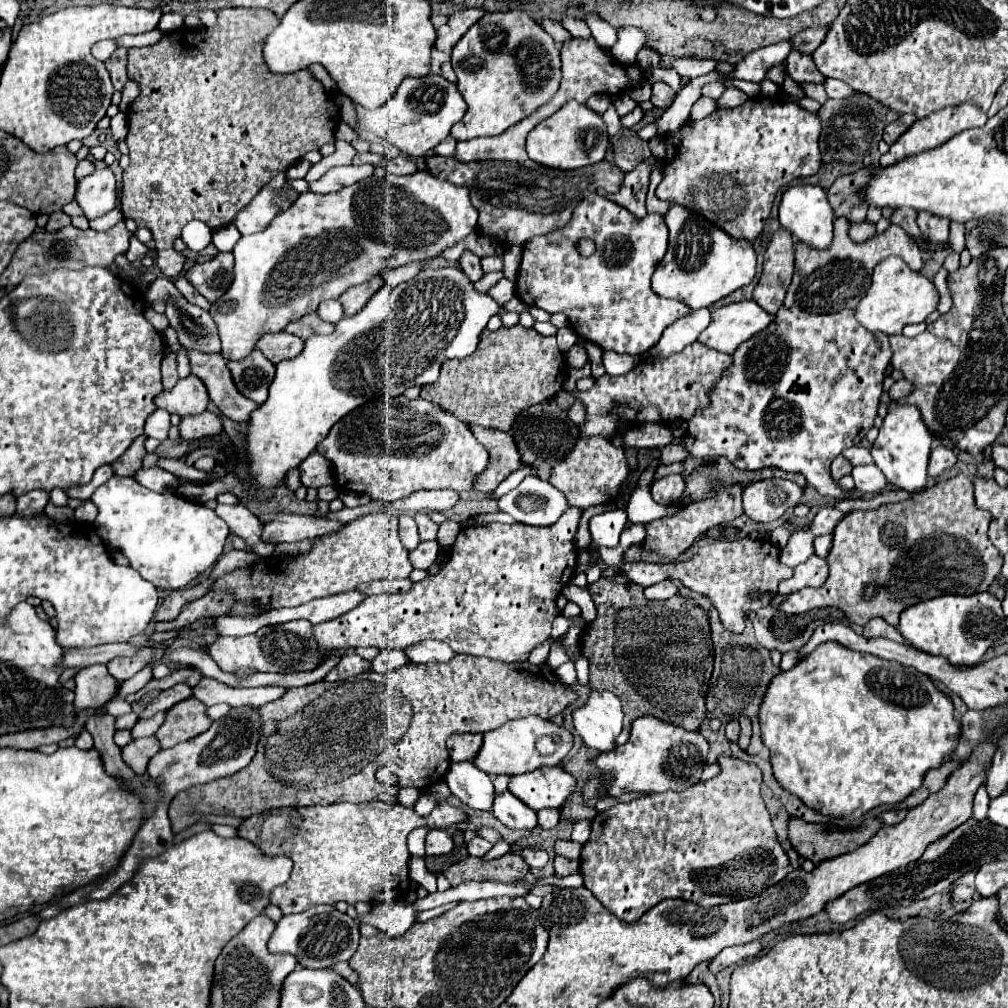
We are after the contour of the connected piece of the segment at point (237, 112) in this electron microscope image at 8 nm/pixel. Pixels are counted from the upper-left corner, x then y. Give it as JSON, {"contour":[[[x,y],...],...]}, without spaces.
{"contour":[[[221,9],[217,13],[217,17],[219,17],[219,27],[215,31],[209,31],[209,29],[191,31],[191,29],[183,27],[179,31],[165,33],[165,37],[159,43],[151,45],[151,47],[129,49],[129,55],[127,55],[129,77],[139,81],[141,93],[127,109],[127,127],[129,127],[127,145],[129,145],[131,163],[123,171],[121,209],[123,209],[125,217],[133,217],[139,227],[147,227],[153,233],[153,241],[155,241],[155,249],[157,249],[157,265],[163,271],[163,275],[167,275],[167,277],[177,277],[183,269],[185,257],[173,249],[173,239],[179,237],[181,227],[187,221],[199,219],[199,221],[207,223],[211,229],[219,229],[223,225],[229,225],[233,221],[233,217],[237,215],[237,211],[241,207],[245,207],[265,187],[265,183],[275,173],[285,171],[289,165],[297,163],[307,151],[317,151],[325,143],[333,143],[335,141],[335,129],[341,121],[339,109],[333,101],[333,95],[327,93],[323,89],[323,85],[317,79],[313,79],[307,69],[299,71],[299,73],[293,73],[293,75],[287,75],[287,77],[285,75],[275,75],[267,69],[261,53],[263,53],[263,43],[273,33],[273,29],[279,25],[279,19],[273,13],[269,13],[265,9]]]}

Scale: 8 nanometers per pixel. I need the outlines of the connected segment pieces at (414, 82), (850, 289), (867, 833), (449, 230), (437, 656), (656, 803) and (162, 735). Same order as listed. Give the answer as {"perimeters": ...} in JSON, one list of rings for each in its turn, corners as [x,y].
{"perimeters":[[[[425,75],[425,77],[405,77],[399,89],[375,111],[367,111],[359,117],[359,127],[375,133],[387,143],[395,145],[405,155],[423,157],[427,151],[435,149],[451,131],[451,127],[461,121],[467,105],[457,91],[455,83],[449,83],[441,75]]],[[[837,219],[833,231],[833,243],[825,251],[817,251],[813,247],[805,247],[797,243],[795,247],[795,275],[789,285],[785,305],[801,307],[809,313],[837,313],[841,309],[855,309],[861,297],[865,297],[871,285],[871,273],[877,263],[883,259],[897,255],[901,257],[913,271],[921,271],[925,261],[917,243],[897,225],[889,225],[883,235],[871,237],[865,243],[853,243],[847,235],[849,221]]],[[[869,817],[865,819],[865,825],[849,831],[837,829],[833,825],[815,825],[801,819],[791,819],[789,841],[803,859],[809,859],[817,865],[821,861],[855,851],[857,847],[865,845],[881,827],[883,823],[877,817]]],[[[429,171],[401,177],[385,175],[383,179],[369,177],[327,195],[301,193],[293,209],[277,215],[265,231],[243,235],[233,249],[233,283],[209,309],[221,337],[223,359],[239,361],[247,357],[265,333],[283,331],[291,321],[317,311],[321,301],[337,299],[349,287],[365,283],[385,269],[437,257],[443,249],[475,231],[475,225],[477,209],[471,205],[469,189],[437,179]]],[[[433,639],[413,643],[405,647],[403,653],[411,663],[439,663],[439,661],[449,661],[455,655],[447,643]]],[[[719,755],[717,759],[721,771],[719,775],[715,775],[713,779],[705,781],[705,783],[697,783],[685,791],[667,791],[667,793],[651,793],[651,795],[645,795],[645,797],[637,797],[633,801],[627,801],[627,803],[617,803],[613,805],[611,809],[599,813],[593,821],[591,821],[591,837],[589,841],[583,845],[583,851],[581,851],[581,871],[583,871],[583,877],[585,877],[585,887],[609,909],[613,911],[621,921],[627,921],[627,923],[633,923],[637,921],[645,911],[649,911],[651,907],[655,907],[659,901],[663,899],[685,899],[685,901],[691,901],[695,905],[701,905],[701,907],[715,907],[715,905],[721,905],[721,903],[729,903],[729,901],[741,901],[745,897],[753,897],[757,893],[763,893],[765,889],[777,885],[787,873],[789,873],[789,857],[787,853],[783,851],[781,843],[777,841],[777,835],[775,835],[775,829],[771,825],[771,817],[769,817],[769,811],[761,799],[761,769],[753,763],[745,763],[741,759],[735,759],[733,755]]],[[[193,697],[173,705],[167,711],[165,723],[157,729],[161,747],[173,747],[181,741],[193,739],[211,727],[211,719],[205,715],[205,705]]]]}

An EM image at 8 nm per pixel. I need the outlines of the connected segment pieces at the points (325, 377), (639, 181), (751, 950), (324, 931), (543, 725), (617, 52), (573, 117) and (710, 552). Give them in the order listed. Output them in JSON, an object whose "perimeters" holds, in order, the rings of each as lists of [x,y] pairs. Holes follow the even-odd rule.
{"perimeters":[[[[459,267],[425,269],[395,289],[383,285],[359,313],[343,317],[333,333],[309,337],[295,359],[277,363],[267,401],[251,413],[247,451],[251,455],[251,475],[257,485],[269,495],[291,467],[297,467],[311,451],[315,451],[317,443],[327,437],[329,429],[345,413],[367,403],[369,397],[397,397],[413,385],[423,387],[435,383],[439,369],[447,359],[465,359],[475,353],[481,333],[487,329],[487,323],[495,313],[499,313],[499,305],[489,295],[477,293]]],[[[641,165],[641,167],[633,169],[631,173],[625,173],[619,193],[607,193],[603,189],[599,189],[597,193],[605,195],[607,199],[615,201],[617,205],[629,209],[635,217],[645,217],[647,215],[647,211],[645,211],[647,185],[649,185],[649,169],[647,169],[647,165]]],[[[751,941],[751,943],[745,943],[745,945],[739,945],[739,947],[729,947],[729,949],[723,949],[713,961],[711,961],[711,971],[713,973],[719,973],[723,971],[725,967],[729,965],[735,965],[737,961],[743,961],[747,957],[753,957],[761,951],[761,943],[759,941]]],[[[317,905],[317,907],[311,907],[297,915],[283,915],[281,921],[277,921],[277,925],[275,925],[275,931],[273,931],[267,947],[271,953],[293,955],[297,959],[297,963],[305,969],[325,969],[339,961],[349,961],[357,949],[357,943],[359,943],[359,923],[353,917],[349,917],[347,913],[339,913],[333,905]]],[[[531,715],[531,717],[525,717],[525,719],[507,721],[499,729],[493,729],[493,731],[485,733],[483,747],[477,753],[477,757],[473,759],[473,763],[487,775],[519,775],[519,773],[535,771],[535,769],[545,767],[545,765],[561,763],[561,759],[571,751],[571,747],[573,747],[573,735],[565,727]],[[545,735],[549,735],[555,741],[557,749],[555,749],[553,755],[541,755],[535,749],[535,741],[539,737],[545,737]]],[[[623,25],[617,31],[617,43],[611,47],[611,55],[621,63],[621,65],[633,65],[635,57],[641,49],[649,45],[647,33],[643,33],[639,27],[633,25]]],[[[577,101],[565,103],[557,113],[543,119],[527,135],[527,155],[529,159],[551,167],[551,169],[579,169],[593,163],[599,163],[607,151],[607,129],[603,119],[593,113],[587,105]]],[[[745,537],[745,539],[737,539],[737,541],[727,541],[727,539],[713,541],[705,547],[701,547],[689,561],[681,561],[681,563],[671,563],[671,565],[625,563],[625,565],[621,565],[621,573],[625,573],[629,581],[644,588],[659,583],[667,577],[681,579],[681,583],[685,587],[689,587],[691,591],[697,591],[697,593],[711,597],[711,601],[717,607],[719,617],[727,629],[743,633],[745,617],[751,611],[757,611],[757,609],[769,605],[771,597],[777,593],[777,583],[781,579],[791,577],[793,569],[779,563],[779,549],[773,543],[751,541]],[[757,589],[763,591],[765,595],[757,601],[749,601],[747,593],[757,591]]]]}

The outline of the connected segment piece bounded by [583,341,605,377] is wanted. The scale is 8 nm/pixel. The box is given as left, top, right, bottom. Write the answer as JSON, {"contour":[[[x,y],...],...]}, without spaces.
{"contour":[[[583,341],[583,347],[587,349],[589,361],[591,361],[591,369],[593,369],[593,377],[601,377],[605,375],[605,367],[603,367],[603,349],[597,345],[591,345],[591,341]]]}

